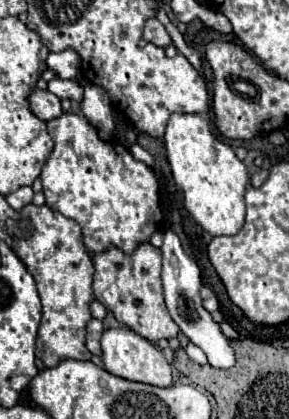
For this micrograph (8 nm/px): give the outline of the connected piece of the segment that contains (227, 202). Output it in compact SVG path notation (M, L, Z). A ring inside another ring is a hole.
M174 112L166 126L164 144L172 176L184 192L184 206L192 218L212 236L230 236L238 232L244 224L244 190L250 177L247 167L236 158L234 150L212 132L210 120L200 114Z

